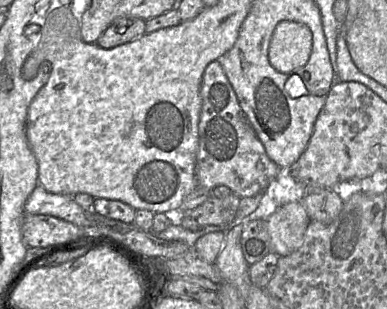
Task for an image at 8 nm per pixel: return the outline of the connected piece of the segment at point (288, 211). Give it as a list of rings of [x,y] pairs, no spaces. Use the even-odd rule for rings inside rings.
[[[290,202],[278,208],[266,220],[271,252],[287,256],[303,243],[310,219],[300,202]]]

